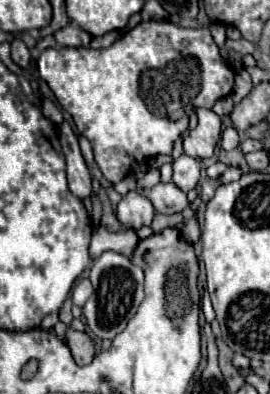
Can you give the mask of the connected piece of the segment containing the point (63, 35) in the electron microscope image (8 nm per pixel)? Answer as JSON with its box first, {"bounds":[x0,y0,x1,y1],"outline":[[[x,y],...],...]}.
{"bounds":[53,23,91,47],"outline":[[[71,23],[71,25],[63,27],[63,29],[59,29],[53,37],[55,37],[55,41],[57,41],[59,45],[63,45],[63,47],[85,47],[85,45],[89,45],[89,41],[91,41],[91,37],[89,37],[81,27],[77,27],[75,23]]]}

